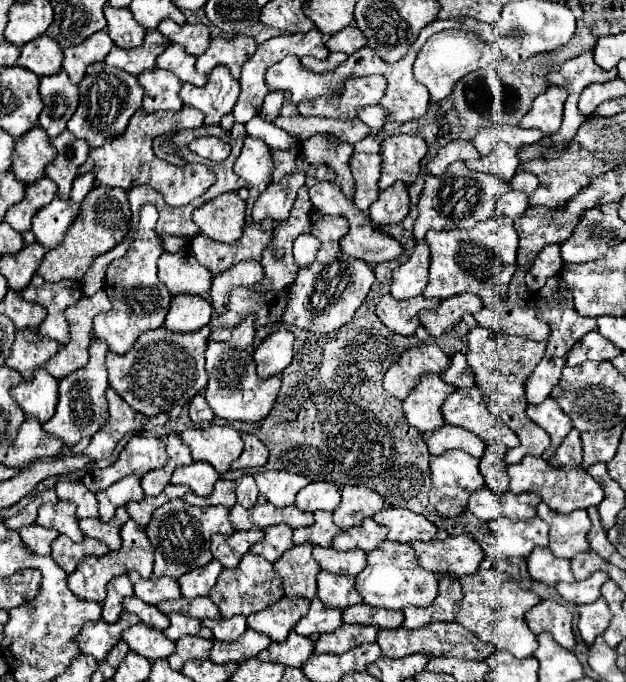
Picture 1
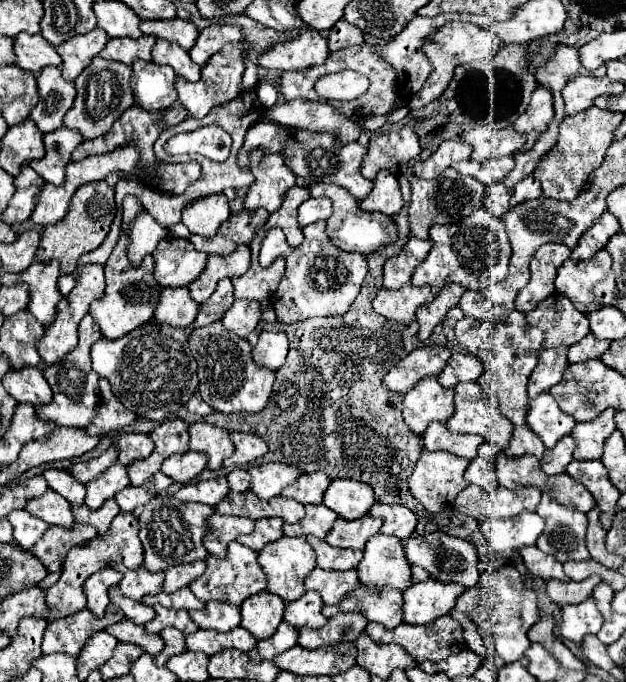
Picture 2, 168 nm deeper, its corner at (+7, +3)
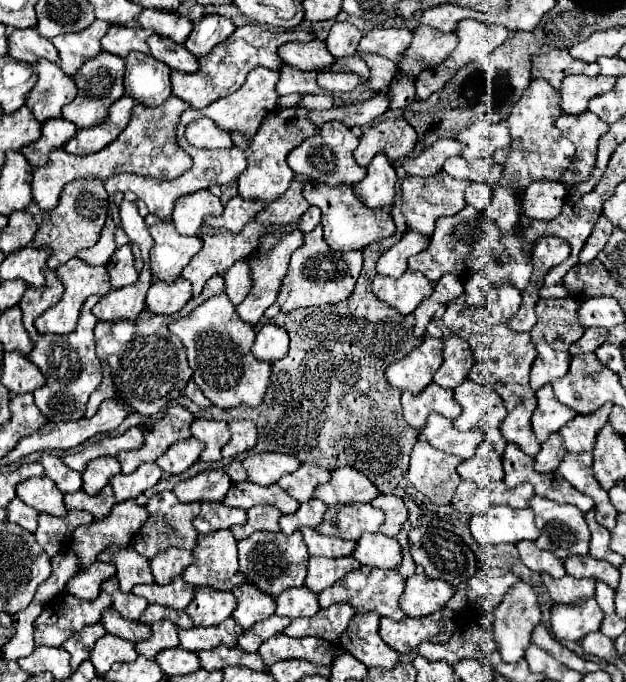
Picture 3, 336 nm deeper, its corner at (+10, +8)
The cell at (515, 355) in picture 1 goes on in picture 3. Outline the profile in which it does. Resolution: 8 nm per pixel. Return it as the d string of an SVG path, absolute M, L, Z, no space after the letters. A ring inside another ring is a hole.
M454 302L448 306L444 322L454 334L464 338L472 348L474 366L472 366L468 378L496 390L500 394L500 398L506 402L508 416L504 418L504 424L500 428L502 436L508 442L518 444L520 450L526 452L528 456L536 456L540 450L540 442L536 440L532 426L530 426L530 416L536 408L536 396L528 384L528 374L530 374L530 366L536 358L536 348L528 334L510 330L510 326L508 326L510 318L512 318L510 312L502 312L496 318L488 308L476 308L476 306L468 306L464 302Z

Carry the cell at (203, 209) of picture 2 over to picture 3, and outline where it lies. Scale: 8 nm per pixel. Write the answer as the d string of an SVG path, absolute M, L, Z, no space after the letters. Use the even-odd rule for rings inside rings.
M210 190L180 196L172 212L172 224L180 234L196 234L200 224L208 216L220 216L222 208L224 208L222 202Z

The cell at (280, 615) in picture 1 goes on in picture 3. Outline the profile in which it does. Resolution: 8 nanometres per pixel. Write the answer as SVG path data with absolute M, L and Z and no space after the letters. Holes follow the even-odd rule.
M244 584L240 588L234 588L232 594L238 598L238 606L232 612L232 618L242 626L242 630L250 630L256 622L262 622L274 614L274 598L266 592L260 592L256 584Z

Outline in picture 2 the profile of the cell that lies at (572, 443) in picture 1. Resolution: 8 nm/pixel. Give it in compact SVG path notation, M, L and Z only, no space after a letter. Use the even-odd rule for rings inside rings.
M563 437L553 449L545 449L543 459L541 459L541 469L547 475L559 475L565 473L565 467L569 465L569 461L573 459L573 451L575 451L575 441L573 437Z

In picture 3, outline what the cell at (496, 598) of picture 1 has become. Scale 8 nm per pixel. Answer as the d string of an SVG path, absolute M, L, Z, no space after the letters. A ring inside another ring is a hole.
M516 582L508 590L504 600L498 604L498 608L494 610L494 632L496 632L496 644L502 660L518 662L524 656L524 648L530 644L530 634L540 620L542 620L542 614L538 608L536 592L528 584Z

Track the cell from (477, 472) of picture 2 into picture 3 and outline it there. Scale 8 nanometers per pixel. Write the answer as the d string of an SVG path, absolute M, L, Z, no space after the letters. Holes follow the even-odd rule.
M482 440L476 448L476 454L458 466L458 474L462 476L462 480L472 480L482 488L488 486L486 476L496 476L500 472L502 472L502 458L488 440Z

